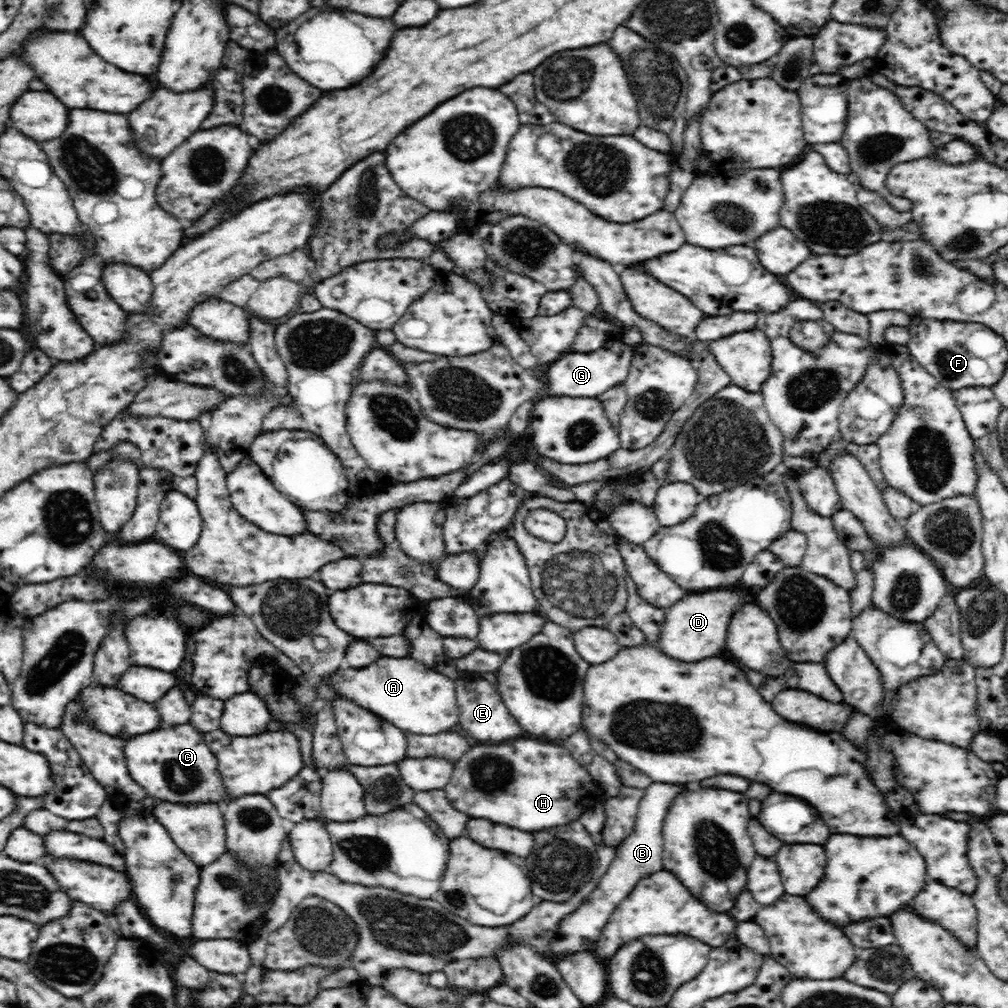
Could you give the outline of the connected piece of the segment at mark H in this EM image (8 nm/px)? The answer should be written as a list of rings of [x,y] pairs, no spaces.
[[[514,740],[512,744],[468,749],[458,760],[446,792],[448,800],[458,800],[464,792],[464,798],[458,800],[458,810],[470,818],[496,820],[524,832],[536,832],[577,820],[588,808],[603,801],[603,789],[588,774],[562,746]]]

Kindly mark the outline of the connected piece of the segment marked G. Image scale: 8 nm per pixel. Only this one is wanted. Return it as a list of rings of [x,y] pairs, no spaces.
[[[618,342],[612,348],[600,348],[599,350],[588,352],[588,354],[566,354],[561,356],[556,362],[552,363],[548,370],[548,384],[550,384],[550,392],[554,396],[569,397],[599,397],[608,389],[624,384],[628,377],[632,360],[634,356],[634,348]]]

